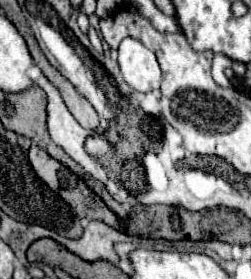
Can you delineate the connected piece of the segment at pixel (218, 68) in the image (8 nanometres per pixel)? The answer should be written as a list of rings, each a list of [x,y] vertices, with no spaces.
[[[214,54],[211,73],[218,85],[222,87],[231,86],[230,80],[224,72],[225,68],[231,68],[231,64],[233,64],[233,60],[227,58],[225,54]]]

